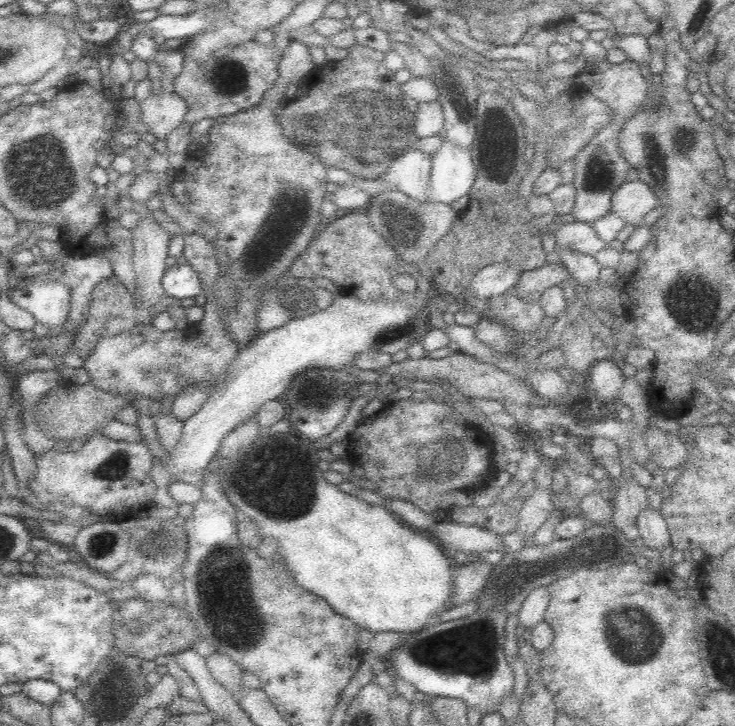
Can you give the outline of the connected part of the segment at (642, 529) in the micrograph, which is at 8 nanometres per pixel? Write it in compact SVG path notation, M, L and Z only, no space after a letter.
M644 506L636 517L639 537L645 542L646 552L652 549L666 551L670 549L670 535L667 522L659 509Z

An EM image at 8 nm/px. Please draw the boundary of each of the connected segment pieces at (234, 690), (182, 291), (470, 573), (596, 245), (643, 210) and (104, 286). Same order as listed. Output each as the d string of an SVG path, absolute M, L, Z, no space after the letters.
M217 652L209 654L206 658L211 676L236 698L237 693L243 688L241 679L245 674L240 665L236 665L232 659Z
M176 264L166 270L162 287L172 298L194 298L201 294L202 283L190 264Z
M480 558L476 562L468 562L458 565L454 572L454 594L448 602L448 608L464 604L468 601L476 601L476 596L482 592L490 578L492 565Z
M583 221L561 224L556 228L555 237L558 249L568 249L592 257L609 247L608 243L598 237L591 224Z
M638 179L620 184L612 196L611 212L622 218L625 225L639 228L642 218L660 206L650 186Z
M116 279L102 280L92 291L89 315L85 323L81 324L78 336L69 346L82 359L88 358L93 353L100 340L104 340L107 336L116 336L120 332L128 332L146 320L146 310L134 304L134 298L128 293L128 289Z

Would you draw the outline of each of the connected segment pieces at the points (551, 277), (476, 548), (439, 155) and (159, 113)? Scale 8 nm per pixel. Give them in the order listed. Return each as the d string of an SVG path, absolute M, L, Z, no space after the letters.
M560 262L547 263L534 271L521 272L520 279L513 289L526 300L539 300L548 287L565 285L570 277L568 270Z
M438 517L431 533L448 553L460 551L471 556L502 550L502 535L490 529L480 528L478 525L456 523L448 517Z
M444 140L431 157L430 205L435 202L450 205L471 192L476 181L476 165L470 147Z
M166 85L161 93L151 93L140 106L140 122L148 127L156 140L166 140L170 132L178 128L188 110L186 99Z

